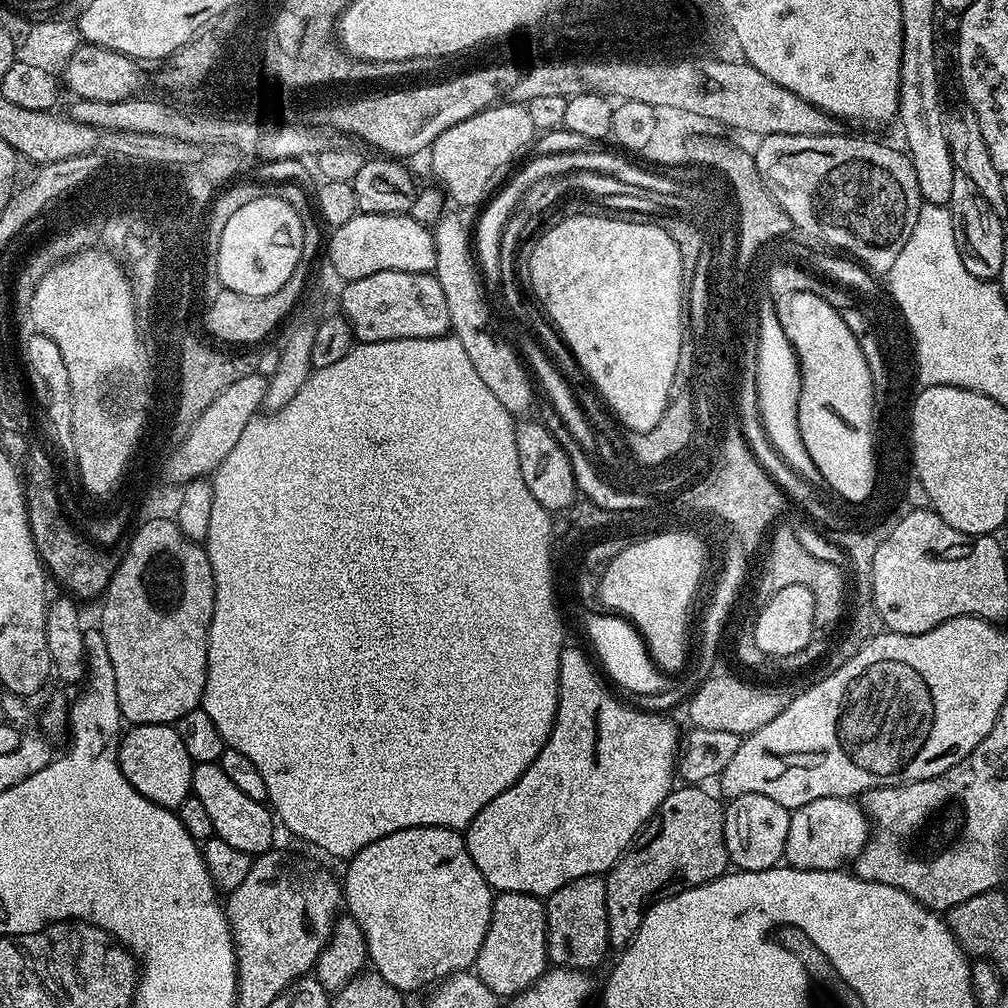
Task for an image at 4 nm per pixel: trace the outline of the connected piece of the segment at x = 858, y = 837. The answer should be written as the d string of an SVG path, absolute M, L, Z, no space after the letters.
M831 796L830 798L818 798L806 806L795 809L790 818L790 832L786 834L786 846L784 847L784 860L787 867L801 868L807 872L831 872L844 866L860 855L861 850L870 839L870 820L863 807L859 803L848 798Z

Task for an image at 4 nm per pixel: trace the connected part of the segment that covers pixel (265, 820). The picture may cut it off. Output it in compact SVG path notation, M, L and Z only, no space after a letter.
M219 763L198 764L193 767L191 795L196 796L198 802L202 802L202 807L206 809L212 823L213 833L219 839L230 842L230 846L247 852L253 858L273 847L273 813L264 804L254 802L254 798L246 798L246 794L242 794L242 790L238 790L238 786L234 786L234 782L226 778Z

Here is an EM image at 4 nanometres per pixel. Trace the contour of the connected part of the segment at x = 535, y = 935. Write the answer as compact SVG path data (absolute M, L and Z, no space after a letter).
M501 892L492 901L492 917L486 930L474 972L499 998L511 998L539 980L549 967L548 933L544 927L541 897L525 892Z

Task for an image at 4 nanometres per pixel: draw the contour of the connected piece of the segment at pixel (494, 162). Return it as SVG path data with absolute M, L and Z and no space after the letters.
M500 102L438 134L427 149L428 168L434 179L441 180L436 182L442 185L449 201L456 204L484 202L507 181L504 179L512 163L530 148L537 132L525 105Z

